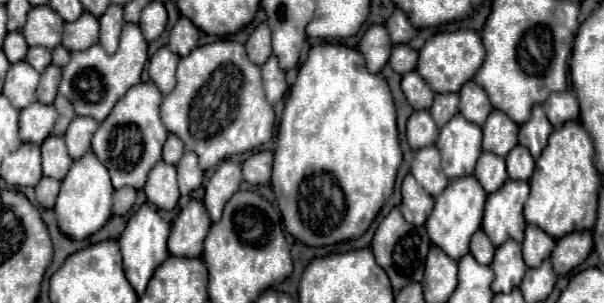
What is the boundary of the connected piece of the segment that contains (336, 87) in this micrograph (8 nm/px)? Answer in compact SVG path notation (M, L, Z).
M342 44L310 48L280 118L270 180L286 230L308 246L328 246L362 236L380 212L384 198L392 195L400 162L396 108L386 80L366 70L366 60L356 48Z

